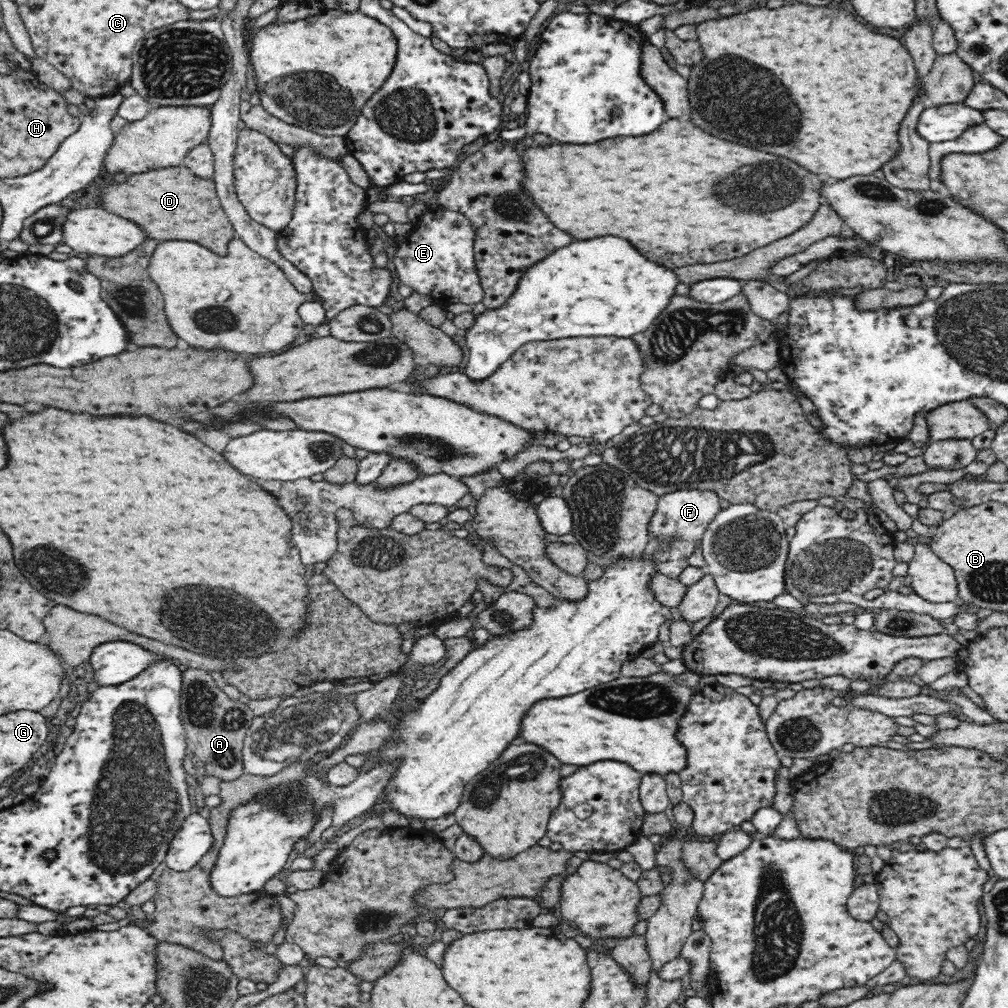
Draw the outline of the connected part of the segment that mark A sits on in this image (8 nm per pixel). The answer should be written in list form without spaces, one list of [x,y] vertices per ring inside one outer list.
[[[192,667],[182,671],[182,682],[182,725],[188,747],[204,763],[202,775],[222,782],[240,778],[245,774],[243,745],[247,730],[255,717],[254,713],[247,704],[227,697],[203,668]]]

